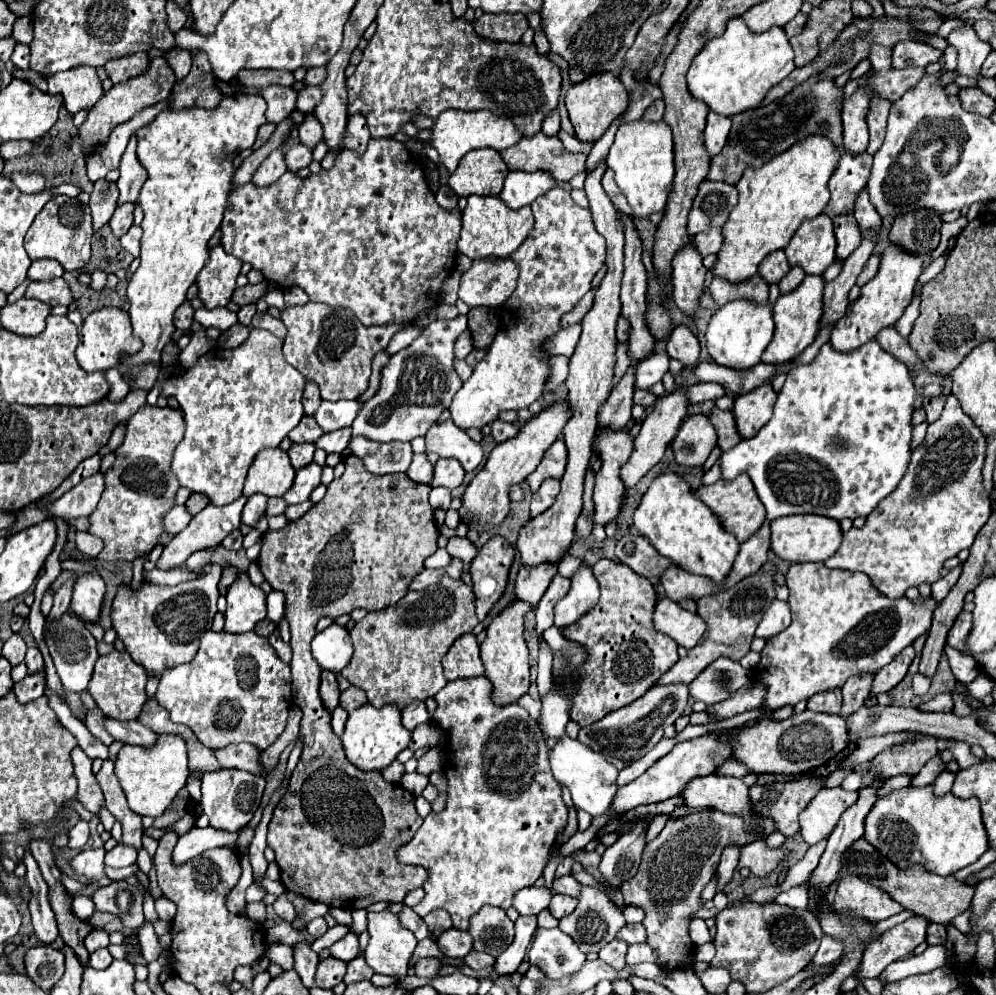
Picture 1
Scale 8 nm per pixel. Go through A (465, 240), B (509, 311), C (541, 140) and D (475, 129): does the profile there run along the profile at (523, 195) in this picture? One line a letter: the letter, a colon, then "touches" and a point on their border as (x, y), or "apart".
A: touches (510, 206)
B: touches (549, 190)
C: touches (548, 171)
D: apart

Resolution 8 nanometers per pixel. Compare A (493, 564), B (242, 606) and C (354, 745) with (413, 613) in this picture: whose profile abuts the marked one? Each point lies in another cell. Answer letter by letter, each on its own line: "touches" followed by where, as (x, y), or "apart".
A: touches (474, 605)
B: apart
C: touches (384, 704)

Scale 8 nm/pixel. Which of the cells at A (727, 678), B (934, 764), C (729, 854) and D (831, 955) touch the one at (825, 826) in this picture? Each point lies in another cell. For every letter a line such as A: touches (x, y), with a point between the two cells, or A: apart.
A: apart
B: apart
C: apart
D: apart

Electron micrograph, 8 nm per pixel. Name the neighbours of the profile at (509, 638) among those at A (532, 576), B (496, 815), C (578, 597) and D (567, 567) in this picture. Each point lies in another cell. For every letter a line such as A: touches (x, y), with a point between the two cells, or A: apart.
A: touches (525, 602)
B: touches (492, 694)
C: apart
D: apart

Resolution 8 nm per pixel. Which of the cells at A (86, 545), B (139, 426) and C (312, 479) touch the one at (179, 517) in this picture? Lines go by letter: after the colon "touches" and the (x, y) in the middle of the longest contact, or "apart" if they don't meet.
A: apart
B: touches (162, 517)
C: apart

